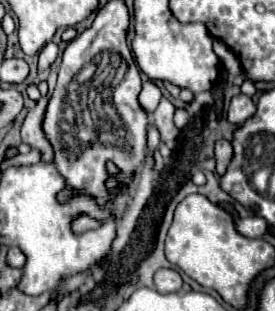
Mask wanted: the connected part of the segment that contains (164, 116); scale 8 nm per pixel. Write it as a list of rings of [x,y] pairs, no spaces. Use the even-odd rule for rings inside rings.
[[[162,99],[158,109],[154,111],[154,123],[160,129],[162,141],[170,147],[174,148],[176,145],[176,137],[178,137],[180,130],[174,127],[174,105],[168,99]]]

